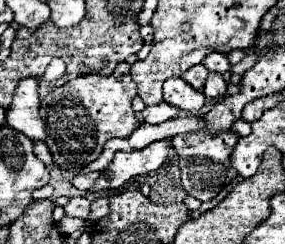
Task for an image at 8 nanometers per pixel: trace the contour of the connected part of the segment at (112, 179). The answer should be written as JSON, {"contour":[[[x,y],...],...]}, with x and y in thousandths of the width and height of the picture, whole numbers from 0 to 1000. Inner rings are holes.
{"contour":[[[554,578],[540,594],[519,594],[491,619],[456,627],[407,627],[393,668],[351,701],[344,742],[309,775],[316,791],[351,791],[372,775],[421,775],[442,742],[484,717],[512,717],[526,701],[561,693],[589,635],[589,578]]]}

